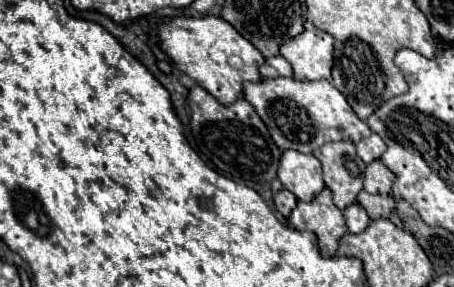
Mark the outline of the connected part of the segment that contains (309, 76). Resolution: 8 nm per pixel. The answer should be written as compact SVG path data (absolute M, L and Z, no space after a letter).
M307 27L293 40L281 44L279 54L293 66L293 78L301 82L329 80L333 66L333 36Z

